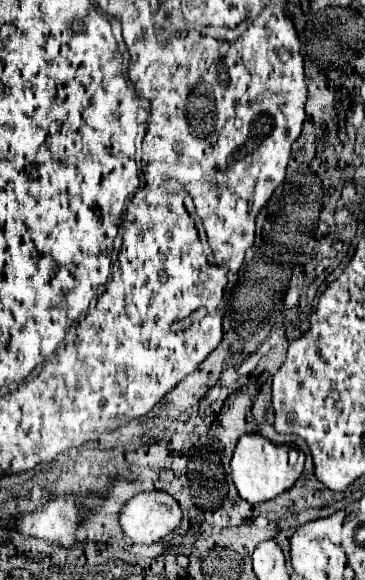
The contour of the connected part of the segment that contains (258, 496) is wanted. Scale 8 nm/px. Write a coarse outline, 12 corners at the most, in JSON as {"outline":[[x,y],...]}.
{"outline":[[242,436],[230,462],[250,504],[290,490],[302,460],[292,446]]}

